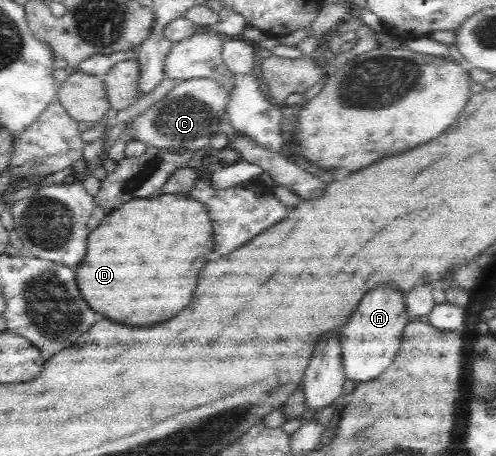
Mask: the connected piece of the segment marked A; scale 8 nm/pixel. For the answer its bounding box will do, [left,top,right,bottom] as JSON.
[341,287,409,384]

